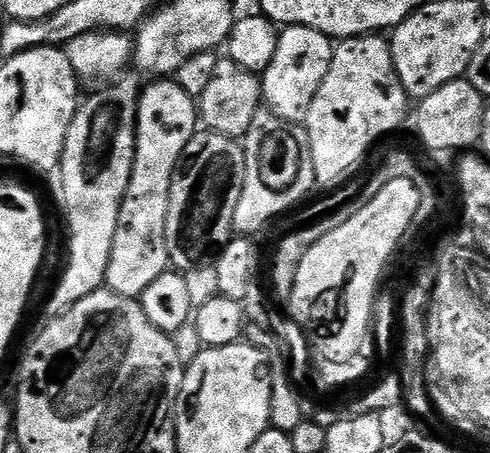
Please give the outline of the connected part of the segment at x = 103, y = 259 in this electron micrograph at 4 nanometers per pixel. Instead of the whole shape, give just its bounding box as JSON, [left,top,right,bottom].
[47,74,141,318]

